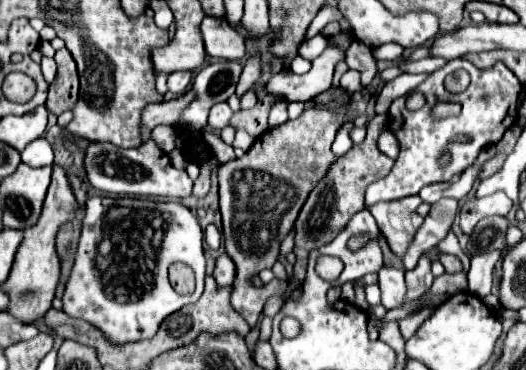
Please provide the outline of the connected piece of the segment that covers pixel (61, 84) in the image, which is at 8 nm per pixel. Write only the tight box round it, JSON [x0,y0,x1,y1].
[45,48,79,116]

